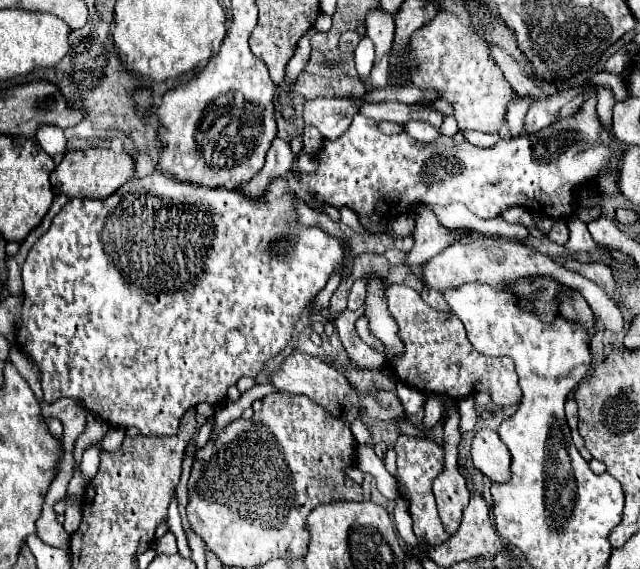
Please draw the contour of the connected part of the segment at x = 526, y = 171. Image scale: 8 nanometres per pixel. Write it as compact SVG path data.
M590 97L580 111L574 117L568 117L560 123L552 123L544 127L538 133L532 135L518 135L508 141L498 141L498 145L490 149L474 147L466 141L456 143L452 137L438 137L432 143L418 143L416 139L408 137L406 133L398 135L384 135L374 119L368 119L360 113L354 115L354 121L350 129L340 135L338 139L330 141L324 139L320 151L318 151L318 169L314 173L298 173L290 171L286 177L278 177L272 181L260 197L252 199L242 193L242 189L210 189L204 185L194 185L194 183L182 183L174 177L166 177L160 171L154 171L148 177L142 179L130 179L126 185L122 185L114 195L98 201L80 201L80 199L70 199L62 211L54 217L50 229L34 243L34 247L28 253L28 259L22 267L22 279L24 279L24 305L22 305L22 321L16 333L16 345L38 365L40 377L42 377L42 391L44 391L44 401L54 403L60 397L70 397L78 399L84 403L84 407L98 415L100 419L108 421L110 425L130 429L136 427L140 435L144 437L172 437L178 433L178 425L182 415L188 409L194 409L198 403L210 403L216 407L226 399L228 387L236 385L240 377L256 377L264 371L270 359L274 359L278 353L286 349L286 345L292 339L292 331L296 321L300 319L302 311L310 307L312 299L318 295L318 291L324 289L328 279L340 269L342 259L344 259L344 249L338 239L330 237L318 227L306 229L304 225L298 225L294 221L294 201L306 201L310 209L318 209L318 213L326 213L326 207L348 207L352 209L358 217L386 217L388 211L400 211L406 213L408 205L452 205L452 203L462 203L466 205L474 215L480 219L492 219L498 217L504 209L508 207L526 207L532 213L540 213L542 217L550 219L566 219L570 213L574 213L576 207L576 193L584 185L592 185L596 181L596 175L604 171L606 167L618 169L618 157L622 155L624 143L618 139L610 139L608 133L600 127L598 117L596 117L596 99Z

